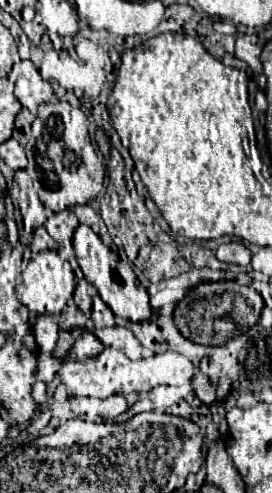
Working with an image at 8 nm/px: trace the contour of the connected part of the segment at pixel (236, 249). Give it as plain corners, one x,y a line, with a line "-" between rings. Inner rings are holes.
219,244
215,250
215,258
221,262
229,262
229,264
237,264
237,266
249,266
251,264
251,254
243,244

